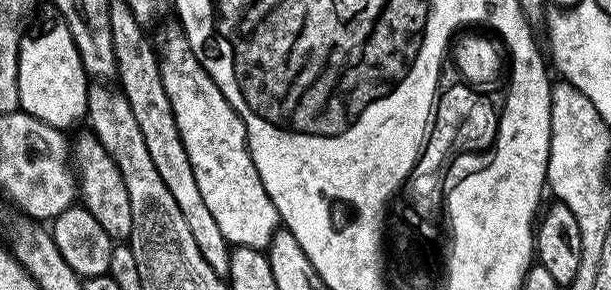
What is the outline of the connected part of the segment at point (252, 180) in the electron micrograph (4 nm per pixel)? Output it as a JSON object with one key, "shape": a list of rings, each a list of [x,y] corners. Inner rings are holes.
{"shape":[[[174,27],[159,45],[159,60],[163,91],[167,91],[167,99],[171,101],[171,111],[207,211],[219,223],[219,231],[223,231],[230,246],[268,250],[279,228],[277,208],[263,187],[263,179],[259,179],[259,171],[255,171],[241,116],[227,103],[223,91],[219,91],[199,59],[195,59],[180,28]]]}

